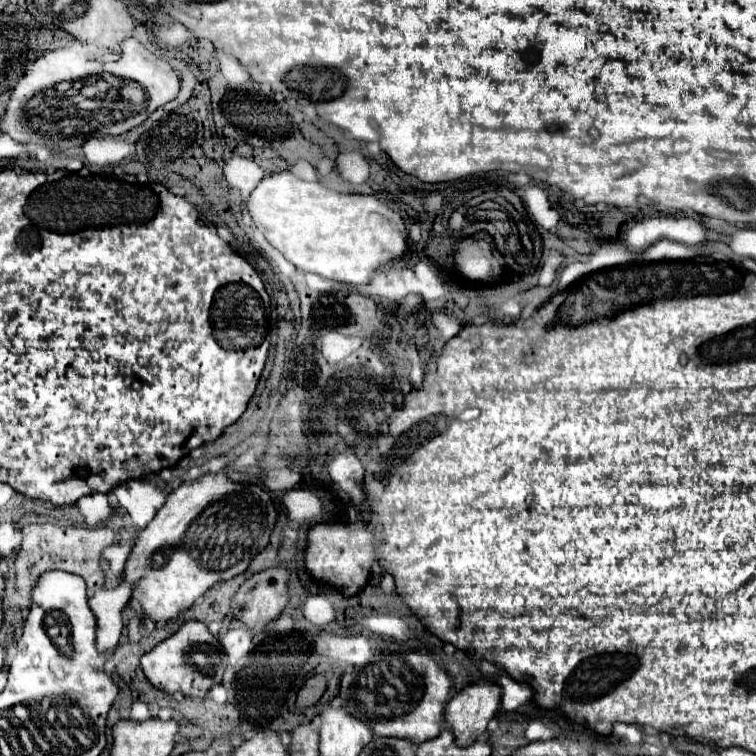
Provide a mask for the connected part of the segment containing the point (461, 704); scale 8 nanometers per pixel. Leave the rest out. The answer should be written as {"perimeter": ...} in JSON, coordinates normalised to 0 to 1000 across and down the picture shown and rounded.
{"perimeter":[[[640,898],[614,909],[590,933],[590,956],[598,962],[606,988],[622,988],[638,972],[661,938],[661,909]]]}

